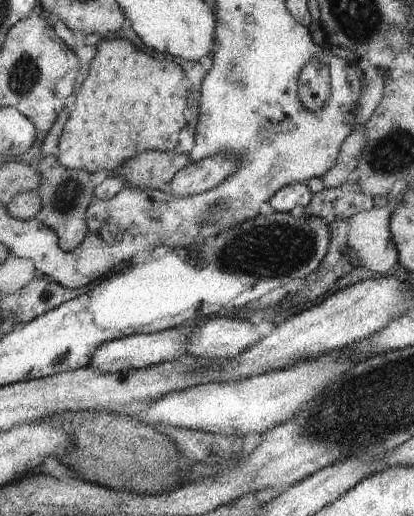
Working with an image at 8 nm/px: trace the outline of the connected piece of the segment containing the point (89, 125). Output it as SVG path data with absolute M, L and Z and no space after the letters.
M103 38L96 47L89 75L76 91L75 109L71 111L59 137L59 163L69 170L111 172L144 151L173 152L177 147L179 132L186 124L187 97L183 95L185 91L181 85L185 72L181 65L155 59L125 38Z

